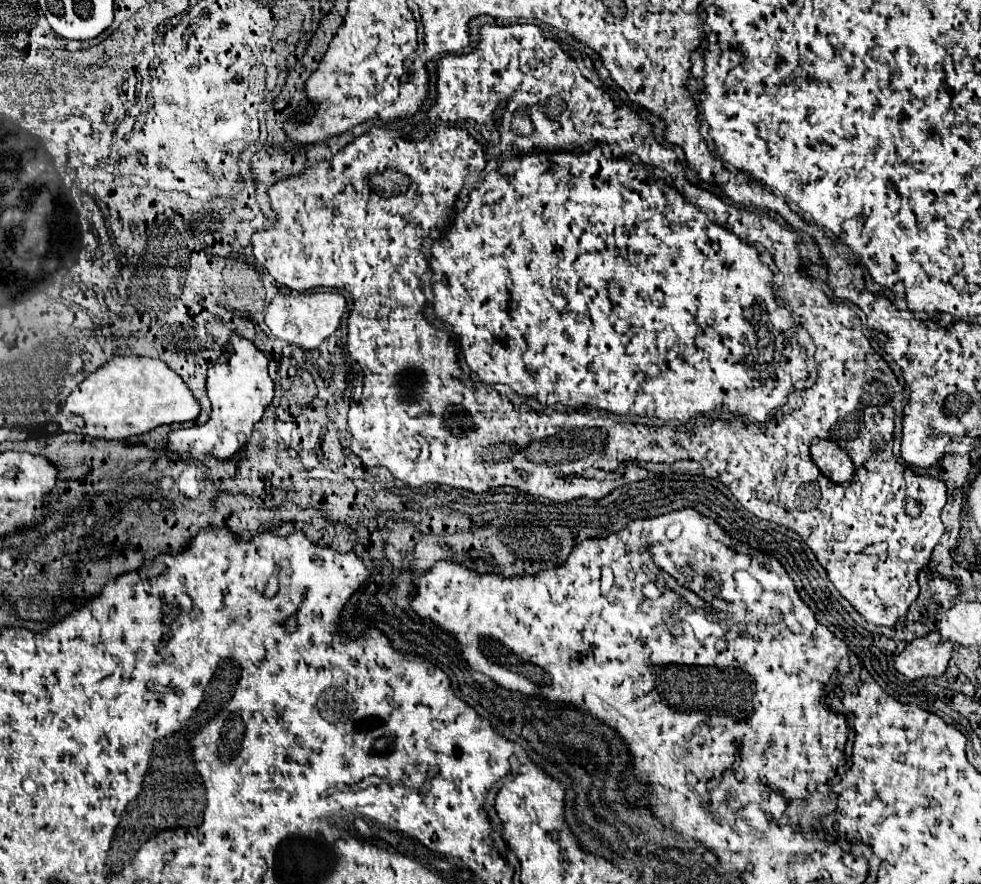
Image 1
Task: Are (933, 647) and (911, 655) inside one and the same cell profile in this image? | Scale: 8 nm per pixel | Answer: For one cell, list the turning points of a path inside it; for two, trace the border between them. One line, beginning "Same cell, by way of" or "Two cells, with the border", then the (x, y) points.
Same cell, by way of (923, 654)

